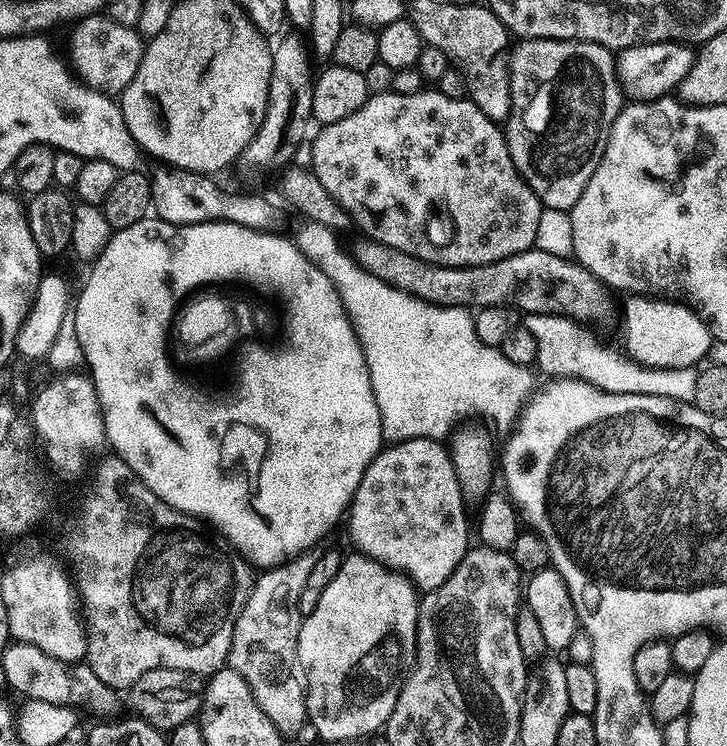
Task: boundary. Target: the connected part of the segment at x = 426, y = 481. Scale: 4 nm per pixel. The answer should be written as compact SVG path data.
M414 438L381 447L370 466L366 466L362 482L358 482L358 490L346 512L348 532L356 543L355 551L396 572L403 572L421 593L442 586L442 582L454 574L470 547L468 516L464 513L466 493L458 482L452 453L444 446L438 440Z

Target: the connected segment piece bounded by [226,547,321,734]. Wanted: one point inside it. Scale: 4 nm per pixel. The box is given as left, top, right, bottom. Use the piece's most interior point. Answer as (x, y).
(264, 649)

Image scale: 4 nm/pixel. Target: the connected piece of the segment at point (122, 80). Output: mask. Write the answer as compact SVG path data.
M107 14L86 16L72 30L72 60L70 56L70 64L76 75L85 84L97 88L99 92L105 92L107 96L113 98L119 97L120 93L126 90L126 86L130 86L134 74L138 74L138 66L144 57L146 44L140 33L135 28L127 28L118 22L114 22Z

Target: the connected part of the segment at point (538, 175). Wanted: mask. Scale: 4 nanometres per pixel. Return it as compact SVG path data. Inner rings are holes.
M520 40L517 45L517 48L515 45L511 49L510 55L507 57L507 60L509 59L508 89L512 95L512 109L508 115L503 134L508 142L510 158L514 162L514 166L520 171L520 176L532 187L532 192L540 199L540 203L545 209L556 208L558 211L568 212L578 202L582 190L586 190L586 182L590 182L590 174L594 174L594 170L606 150L606 142L610 138L614 118L618 118L621 107L626 100L620 86L620 80L616 77L616 56L607 48L603 48L601 44L591 44L581 40Z

